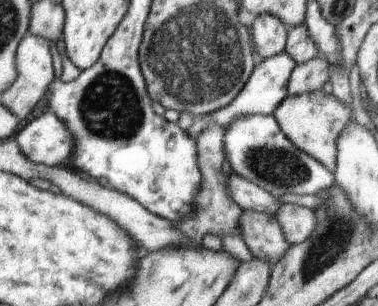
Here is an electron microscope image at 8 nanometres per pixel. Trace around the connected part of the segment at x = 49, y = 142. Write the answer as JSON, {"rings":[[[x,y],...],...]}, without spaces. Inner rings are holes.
{"rings":[[[51,110],[45,112],[26,127],[23,127],[16,135],[17,143],[21,151],[36,164],[57,166],[67,163],[72,159],[74,152],[75,138],[61,118],[56,116]]]}

